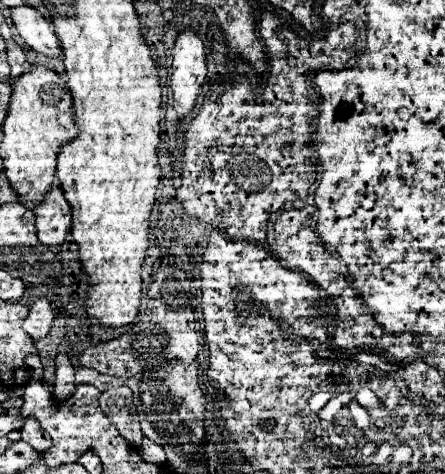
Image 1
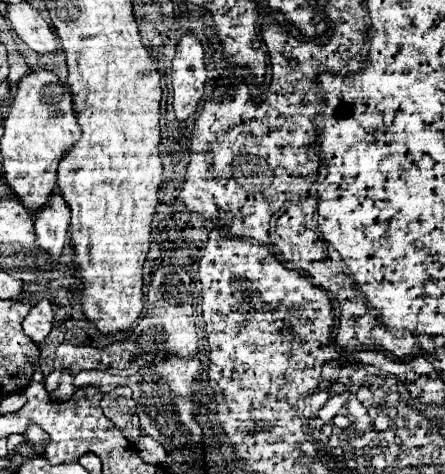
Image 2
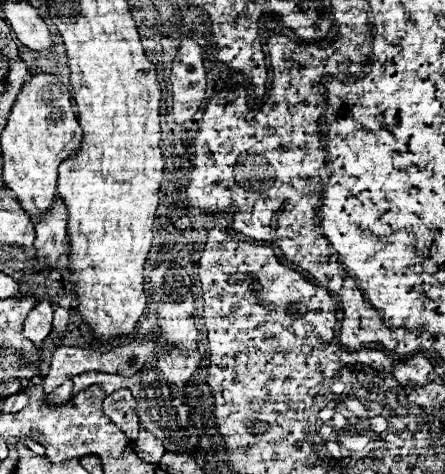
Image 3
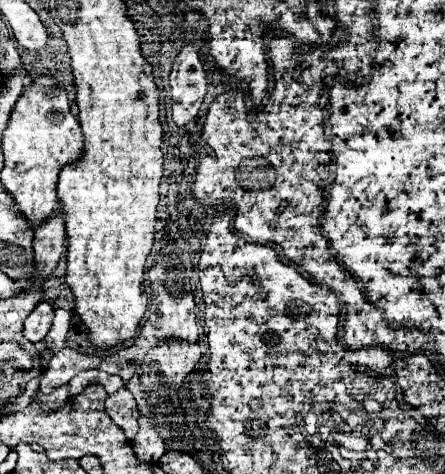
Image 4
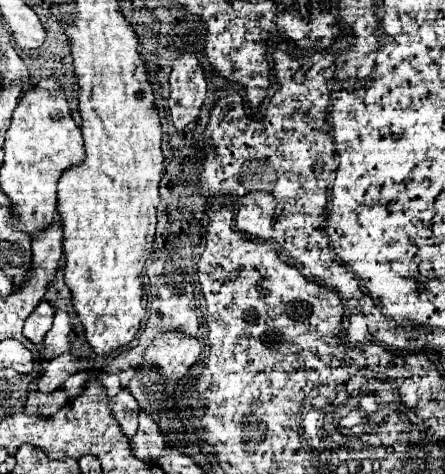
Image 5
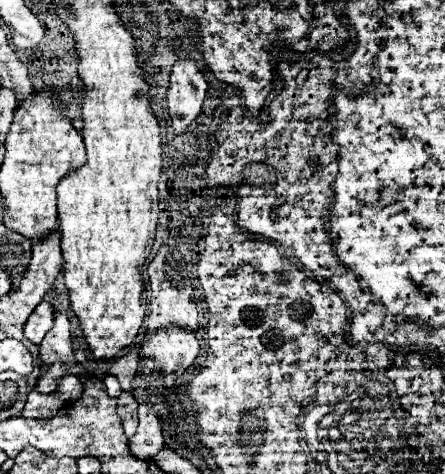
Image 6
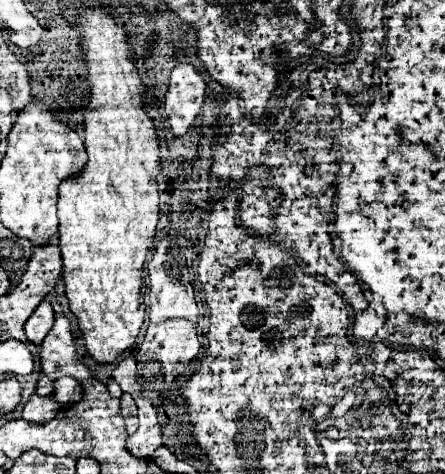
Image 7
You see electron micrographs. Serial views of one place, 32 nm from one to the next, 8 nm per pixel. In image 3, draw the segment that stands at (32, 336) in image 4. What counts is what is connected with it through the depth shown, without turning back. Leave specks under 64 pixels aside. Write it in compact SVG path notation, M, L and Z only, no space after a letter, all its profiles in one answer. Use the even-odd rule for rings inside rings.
M40 300L32 312L28 314L28 318L24 320L24 336L28 340L32 340L34 344L42 342L48 332L52 330L52 306L48 300Z

